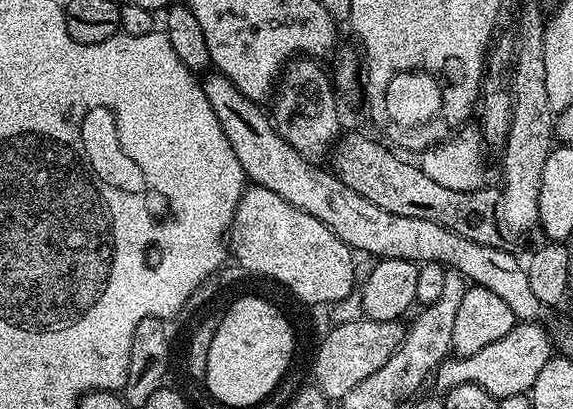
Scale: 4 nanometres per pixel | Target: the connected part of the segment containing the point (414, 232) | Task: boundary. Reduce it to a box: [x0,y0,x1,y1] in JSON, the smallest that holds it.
[202,72,549,323]

